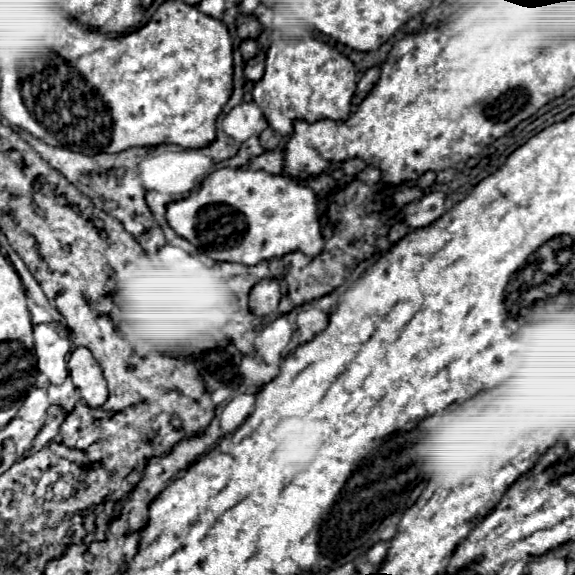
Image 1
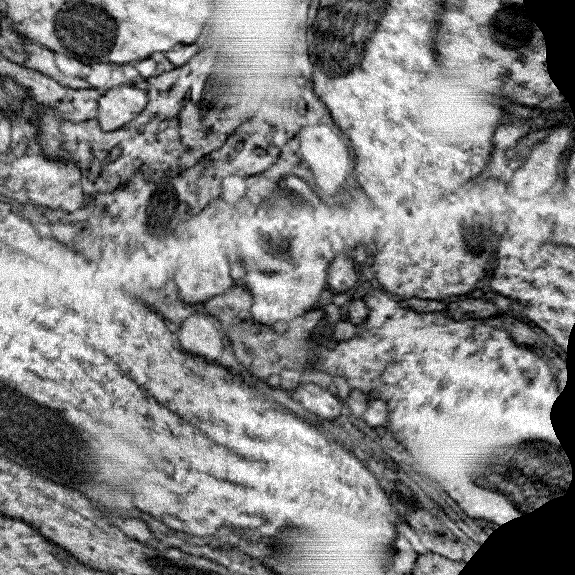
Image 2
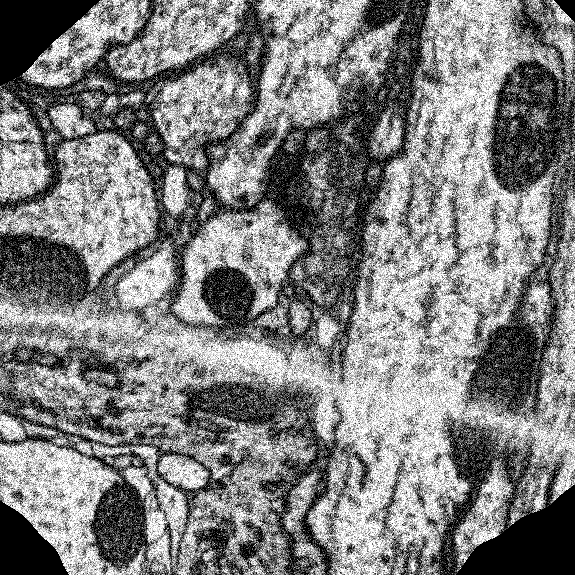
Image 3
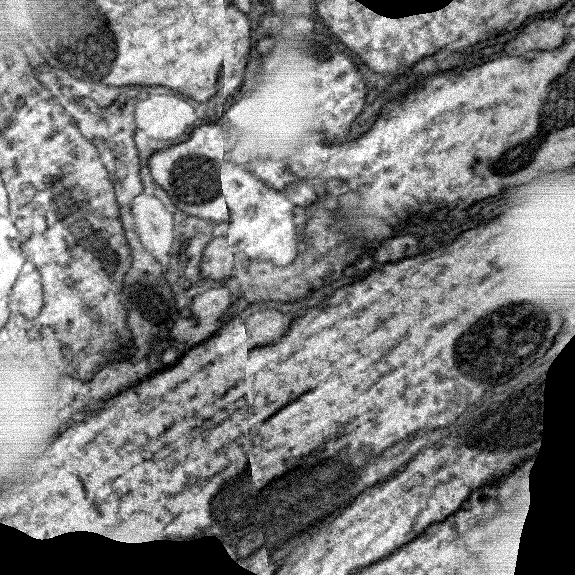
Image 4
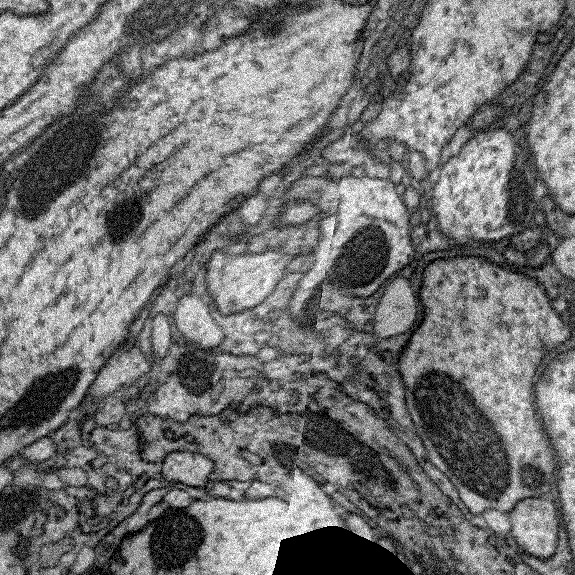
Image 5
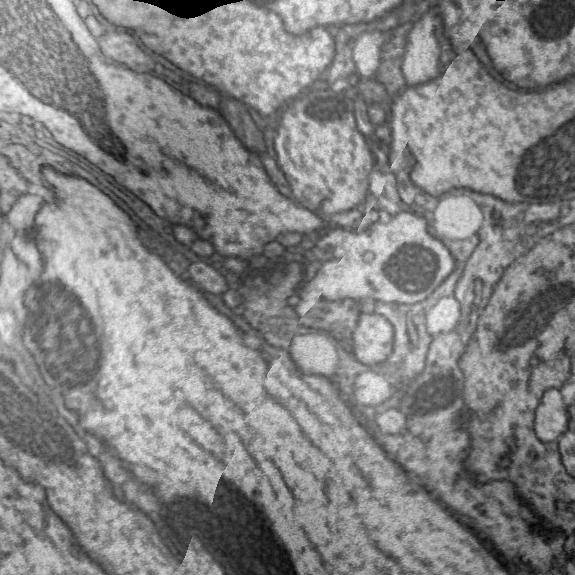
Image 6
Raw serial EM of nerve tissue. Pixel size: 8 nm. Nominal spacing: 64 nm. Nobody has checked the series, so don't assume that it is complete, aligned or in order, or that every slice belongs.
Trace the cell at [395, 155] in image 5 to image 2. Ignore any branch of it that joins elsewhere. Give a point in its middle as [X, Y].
[342, 331]

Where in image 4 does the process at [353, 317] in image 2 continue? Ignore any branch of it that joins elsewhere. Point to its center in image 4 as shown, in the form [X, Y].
[335, 186]

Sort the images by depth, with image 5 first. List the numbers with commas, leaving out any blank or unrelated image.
5, 2, 6, 4, 1, 3

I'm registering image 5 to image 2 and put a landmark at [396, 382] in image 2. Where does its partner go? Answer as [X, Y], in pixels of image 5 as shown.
[425, 75]

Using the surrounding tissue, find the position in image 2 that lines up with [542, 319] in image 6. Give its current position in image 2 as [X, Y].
[210, 88]

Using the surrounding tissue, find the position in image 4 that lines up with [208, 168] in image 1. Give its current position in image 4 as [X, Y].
[195, 119]

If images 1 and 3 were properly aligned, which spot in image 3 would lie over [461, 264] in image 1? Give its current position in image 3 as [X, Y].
[444, 172]

